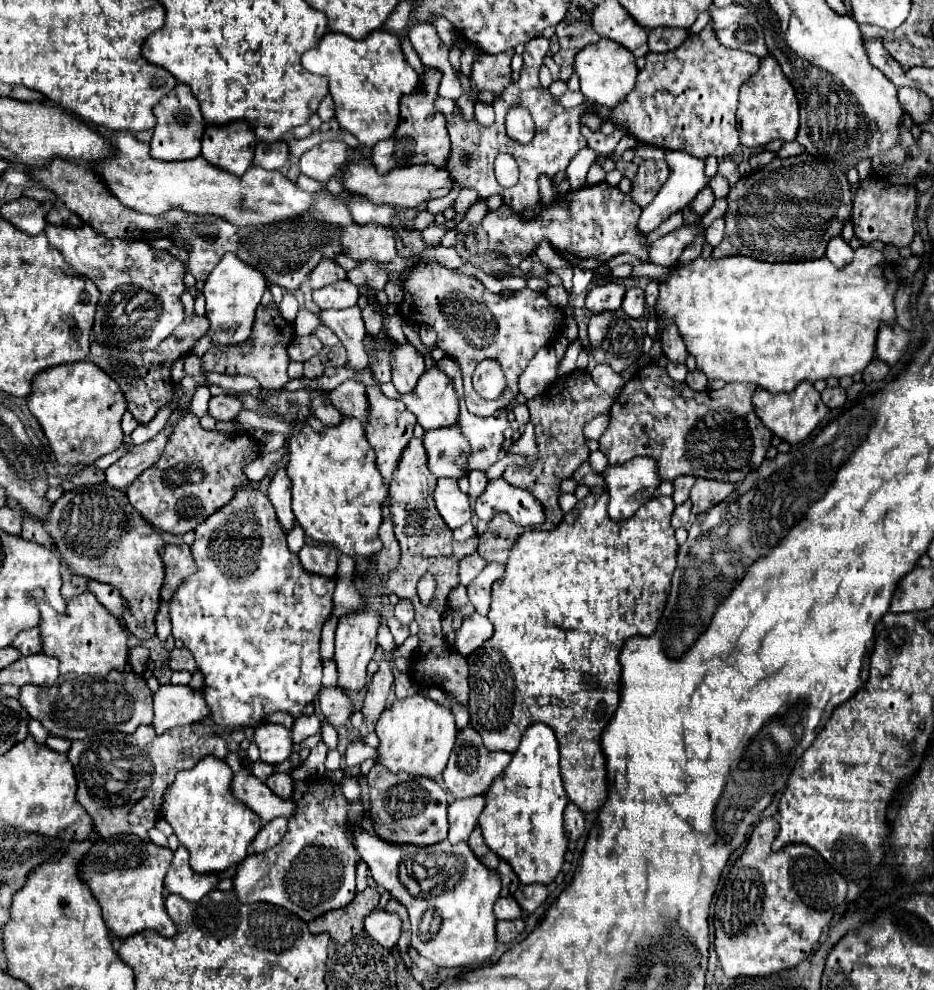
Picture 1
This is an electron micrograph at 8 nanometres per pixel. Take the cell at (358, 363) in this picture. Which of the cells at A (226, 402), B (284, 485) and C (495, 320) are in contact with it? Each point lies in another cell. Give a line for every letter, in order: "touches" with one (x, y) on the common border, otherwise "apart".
A: apart
B: apart
C: apart

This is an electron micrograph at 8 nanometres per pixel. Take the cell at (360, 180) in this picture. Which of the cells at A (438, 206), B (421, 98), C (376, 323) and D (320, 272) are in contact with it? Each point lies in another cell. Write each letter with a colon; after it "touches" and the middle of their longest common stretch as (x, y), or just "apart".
A: touches (444, 196)
B: touches (402, 166)
C: apart
D: apart

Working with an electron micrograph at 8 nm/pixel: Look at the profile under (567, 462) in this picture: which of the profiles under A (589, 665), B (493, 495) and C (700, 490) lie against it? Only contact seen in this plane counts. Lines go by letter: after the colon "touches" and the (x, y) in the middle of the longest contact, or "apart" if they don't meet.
A: touches (554, 527)
B: touches (531, 495)
C: apart

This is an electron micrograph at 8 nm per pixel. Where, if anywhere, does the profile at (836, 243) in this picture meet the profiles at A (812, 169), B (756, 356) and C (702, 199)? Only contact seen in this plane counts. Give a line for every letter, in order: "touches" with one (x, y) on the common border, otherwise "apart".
A: touches (827, 244)
B: touches (835, 265)
C: apart

